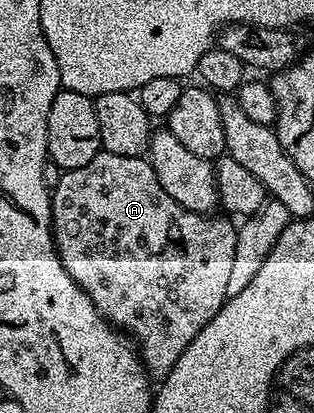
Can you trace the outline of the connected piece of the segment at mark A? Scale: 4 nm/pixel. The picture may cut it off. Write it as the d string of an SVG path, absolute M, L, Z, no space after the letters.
M102 150L96 156L92 156L92 160L88 160L88 164L84 164L84 168L72 168L62 173L58 183L52 187L50 203L52 204L52 224L54 225L54 247L58 250L58 255L68 276L72 276L72 280L76 280L78 287L90 297L92 304L96 304L98 311L105 316L111 326L125 332L133 339L136 343L138 357L142 359L142 365L146 367L146 373L150 375L151 379L166 378L168 372L172 372L176 360L180 360L184 348L188 348L188 344L192 344L192 340L196 340L196 336L202 331L204 324L208 324L208 320L212 320L212 316L216 316L216 312L220 312L220 308L226 302L232 260L236 255L238 231L235 223L230 223L231 219L226 216L214 218L215 216L197 214L176 204L176 200L172 200L172 196L168 196L168 192L164 192L164 188L160 188L160 180L145 157L120 156L107 150Z

